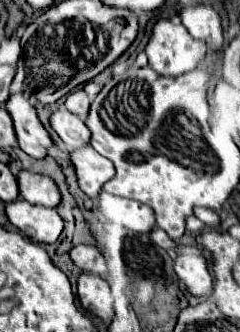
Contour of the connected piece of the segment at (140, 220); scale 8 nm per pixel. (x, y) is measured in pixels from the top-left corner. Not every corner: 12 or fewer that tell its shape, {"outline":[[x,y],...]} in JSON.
{"outline":[[99,195],[107,219],[135,233],[157,227],[155,213],[139,201]]}

